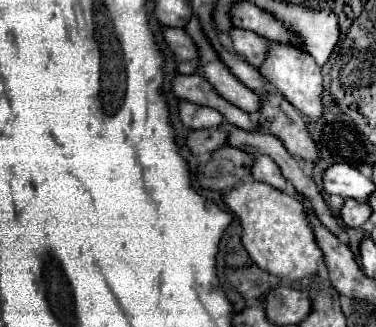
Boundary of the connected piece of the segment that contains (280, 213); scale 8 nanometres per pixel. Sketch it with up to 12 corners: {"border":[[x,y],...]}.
{"border":[[266,155],[224,195],[260,269],[292,281],[324,263],[300,197]]}

